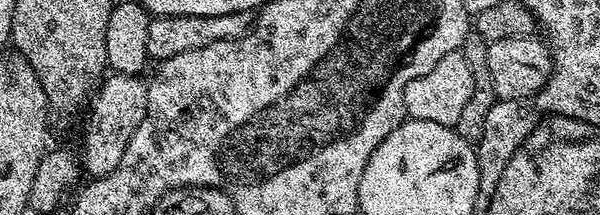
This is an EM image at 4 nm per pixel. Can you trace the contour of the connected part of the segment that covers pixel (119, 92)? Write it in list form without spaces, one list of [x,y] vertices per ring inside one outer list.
[[[112,72],[101,81],[98,89],[95,91],[94,101],[90,106],[92,115],[88,118],[88,131],[84,134],[84,158],[82,157],[82,166],[87,173],[89,170],[89,175],[92,178],[106,176],[110,172],[114,172],[114,168],[118,168],[122,164],[122,152],[126,152],[126,148],[130,144],[130,136],[134,136],[138,124],[142,124],[142,120],[146,116],[147,99],[148,82],[143,77],[135,74],[126,75]]]

